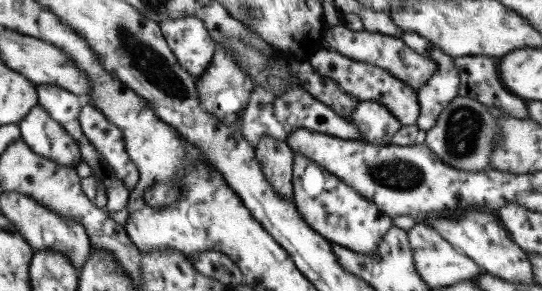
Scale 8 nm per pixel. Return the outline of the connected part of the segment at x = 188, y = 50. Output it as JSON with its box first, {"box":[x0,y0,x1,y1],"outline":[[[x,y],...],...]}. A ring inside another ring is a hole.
{"box":[159,16,215,78],"outline":[[[197,16],[168,19],[159,24],[162,39],[177,63],[198,78],[210,64],[215,42]]]}

